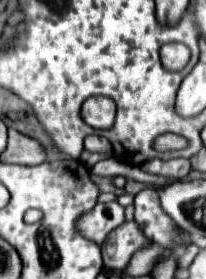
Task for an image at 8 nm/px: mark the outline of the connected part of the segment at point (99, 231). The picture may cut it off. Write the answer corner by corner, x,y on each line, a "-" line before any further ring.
118,202
108,204
96,204
88,216
80,218
80,232
88,236
92,242
102,244
106,234
118,228
124,222
124,208

